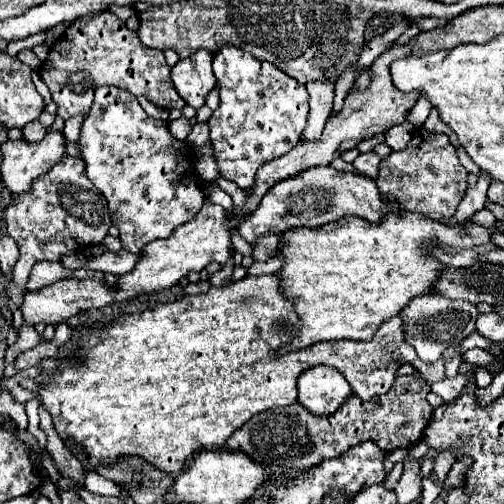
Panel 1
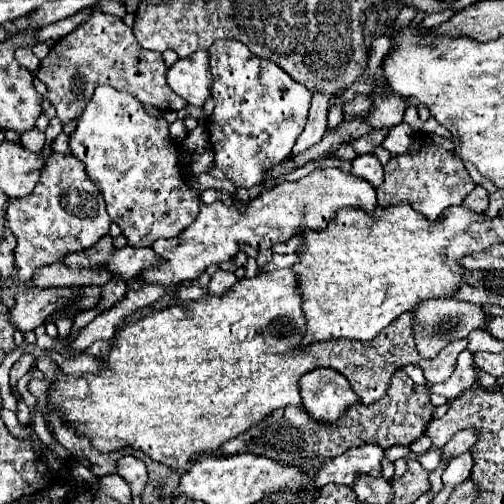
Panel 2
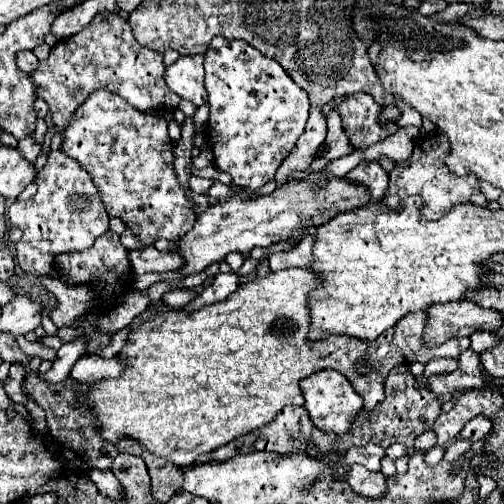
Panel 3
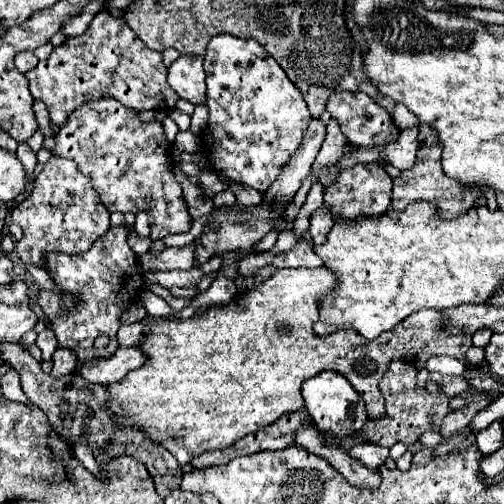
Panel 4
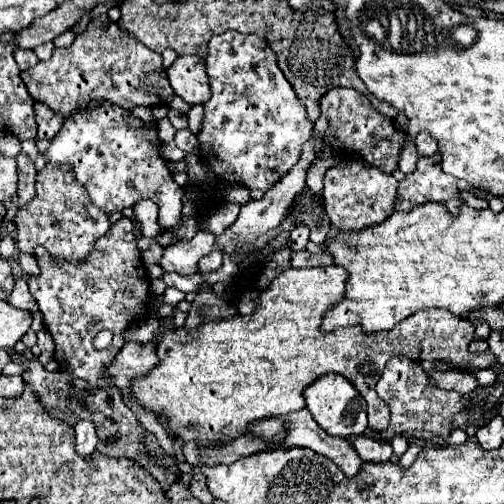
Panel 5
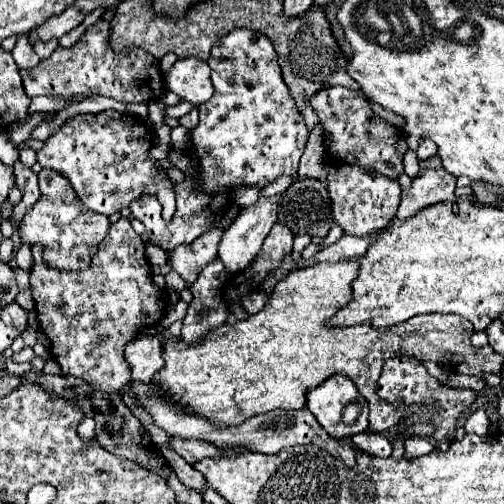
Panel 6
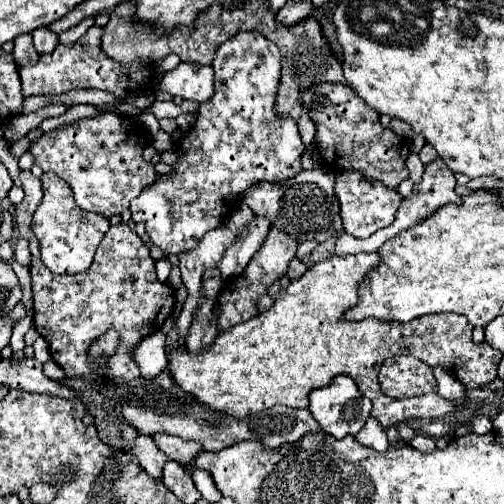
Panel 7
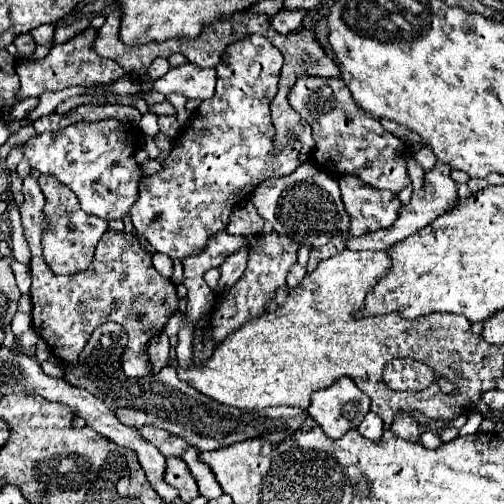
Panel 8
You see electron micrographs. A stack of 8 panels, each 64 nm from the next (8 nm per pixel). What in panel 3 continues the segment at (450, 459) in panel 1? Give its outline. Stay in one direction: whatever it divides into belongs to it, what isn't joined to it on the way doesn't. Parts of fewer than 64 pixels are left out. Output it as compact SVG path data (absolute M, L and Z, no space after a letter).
M476 416L474 420L470 420L458 434L460 440L470 440L476 442L480 438L484 438L490 432L490 420L486 416Z

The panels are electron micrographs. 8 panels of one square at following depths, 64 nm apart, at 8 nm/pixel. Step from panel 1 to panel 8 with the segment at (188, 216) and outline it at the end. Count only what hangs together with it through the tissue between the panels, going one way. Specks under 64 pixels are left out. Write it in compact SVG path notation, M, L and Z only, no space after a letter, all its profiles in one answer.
M110 118L110 120L100 120L100 122L76 122L58 132L38 134L36 138L24 144L24 158L28 158L30 166L34 170L40 170L40 174L52 174L62 184L72 188L84 212L100 216L104 220L112 220L112 218L124 218L130 206L134 204L134 198L138 196L138 184L144 178L140 164L134 160L134 154L138 152L138 148L140 148L138 130L132 128L130 124L122 124Z

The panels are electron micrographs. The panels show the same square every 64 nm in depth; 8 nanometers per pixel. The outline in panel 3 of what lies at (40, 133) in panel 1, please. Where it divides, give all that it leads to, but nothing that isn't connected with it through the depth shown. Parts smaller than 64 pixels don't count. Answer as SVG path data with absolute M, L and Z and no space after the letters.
M26 136L24 140L18 142L18 150L22 152L22 156L30 162L34 162L38 158L38 154L42 152L42 144L34 140L34 136Z

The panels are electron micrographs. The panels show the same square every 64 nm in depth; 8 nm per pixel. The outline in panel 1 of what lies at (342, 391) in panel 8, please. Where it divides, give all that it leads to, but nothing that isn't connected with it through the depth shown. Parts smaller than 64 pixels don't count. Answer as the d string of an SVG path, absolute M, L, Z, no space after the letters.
M312 366L298 378L298 402L316 416L334 414L348 396L350 384L330 366Z

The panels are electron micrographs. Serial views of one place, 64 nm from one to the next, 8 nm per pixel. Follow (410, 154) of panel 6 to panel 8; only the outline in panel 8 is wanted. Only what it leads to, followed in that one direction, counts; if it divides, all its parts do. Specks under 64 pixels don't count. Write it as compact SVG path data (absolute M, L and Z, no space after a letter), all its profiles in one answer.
M414 158L408 160L408 174L410 174L414 190L420 190L422 184L424 184L424 170L422 170L422 166Z

